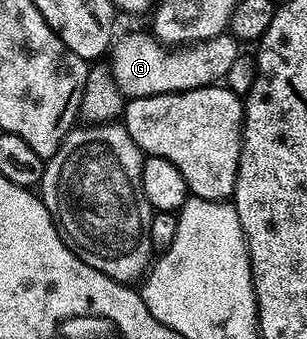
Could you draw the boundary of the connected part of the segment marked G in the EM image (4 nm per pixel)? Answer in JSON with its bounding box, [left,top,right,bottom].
[109,31,241,100]

